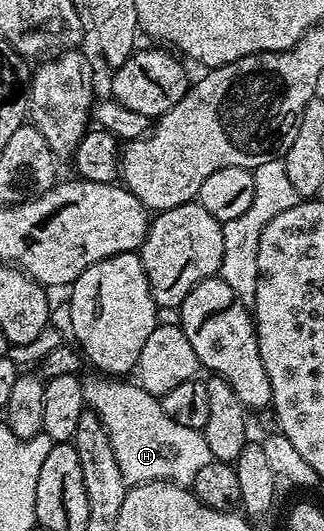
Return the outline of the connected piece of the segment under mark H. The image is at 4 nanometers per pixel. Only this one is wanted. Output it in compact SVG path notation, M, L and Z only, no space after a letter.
M103 376L87 386L88 407L96 412L99 420L103 420L103 428L111 442L115 461L119 464L119 472L123 472L126 484L139 482L175 482L179 486L188 487L194 480L199 468L214 461L211 448L207 448L204 433L195 428L183 428L183 424L175 424L167 412L163 412L160 397L147 392L136 381L112 380Z

